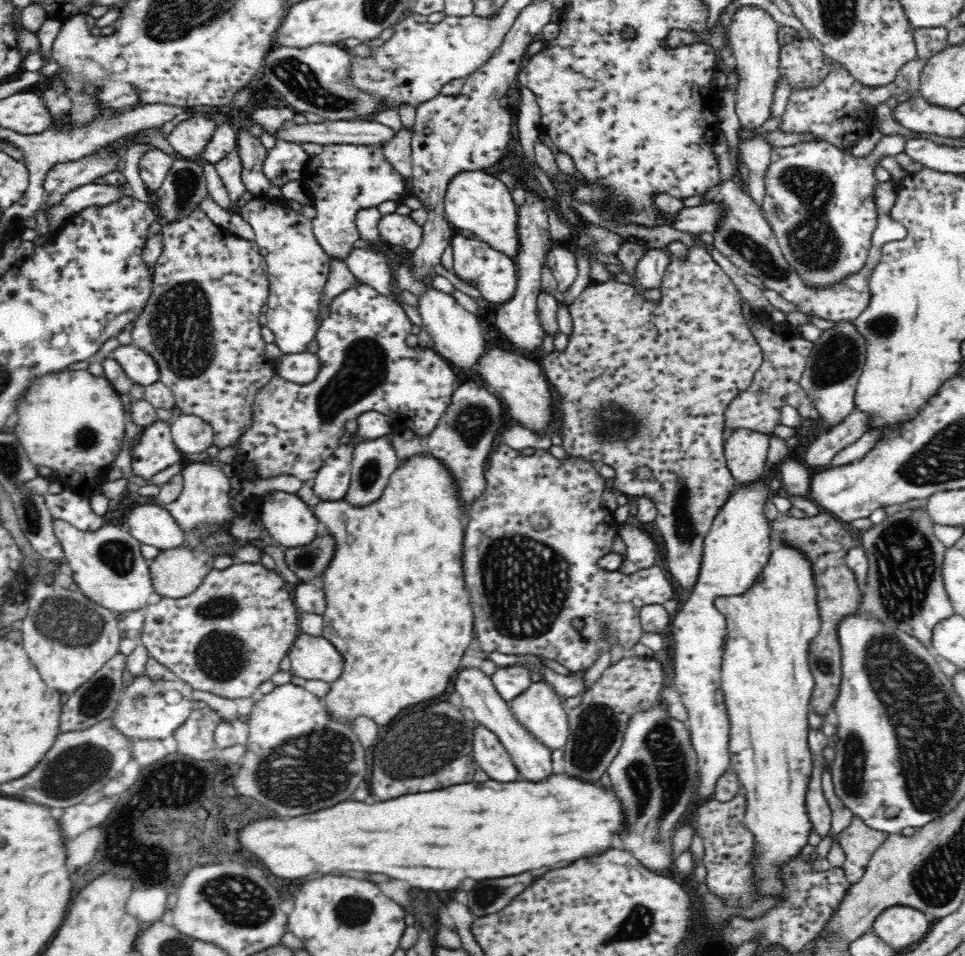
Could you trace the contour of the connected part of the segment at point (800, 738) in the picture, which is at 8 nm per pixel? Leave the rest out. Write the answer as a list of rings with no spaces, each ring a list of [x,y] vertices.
[[[784,541],[773,544],[771,556],[764,566],[760,576],[754,585],[744,594],[731,597],[718,597],[715,600],[717,609],[725,616],[727,624],[727,639],[725,640],[724,656],[721,662],[721,685],[725,696],[725,705],[730,721],[729,734],[729,751],[731,756],[730,768],[738,775],[741,780],[742,789],[747,796],[747,809],[744,815],[743,823],[748,830],[755,836],[755,872],[757,872],[757,884],[761,886],[761,890],[765,894],[778,894],[782,890],[782,885],[778,883],[778,868],[784,860],[800,854],[804,847],[808,845],[808,836],[810,836],[810,828],[812,825],[808,815],[806,815],[806,796],[808,791],[808,782],[810,782],[810,774],[812,774],[812,756],[808,746],[808,713],[810,711],[810,701],[814,690],[814,677],[808,668],[808,646],[809,642],[818,634],[820,630],[820,617],[818,612],[818,599],[816,580],[814,579],[814,571],[810,559],[796,547],[784,543]]]

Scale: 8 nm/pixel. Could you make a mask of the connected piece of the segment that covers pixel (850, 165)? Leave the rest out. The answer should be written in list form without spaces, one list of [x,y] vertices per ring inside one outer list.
[[[882,134],[873,151],[862,158],[854,158],[850,151],[820,140],[771,147],[771,164],[764,179],[763,215],[772,227],[782,255],[808,289],[827,289],[865,267],[878,220],[874,203],[875,169],[883,156],[896,156],[904,151],[907,140],[900,134]]]

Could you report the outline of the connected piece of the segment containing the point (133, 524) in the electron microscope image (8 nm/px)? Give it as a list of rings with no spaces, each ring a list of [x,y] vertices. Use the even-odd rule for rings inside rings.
[[[139,505],[134,507],[127,518],[125,527],[140,545],[150,545],[166,551],[185,544],[186,533],[164,506]]]

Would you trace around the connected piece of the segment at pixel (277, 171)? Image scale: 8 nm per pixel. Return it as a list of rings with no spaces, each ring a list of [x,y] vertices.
[[[276,140],[263,162],[263,172],[270,186],[281,188],[288,182],[301,181],[307,173],[309,157],[298,143]]]

